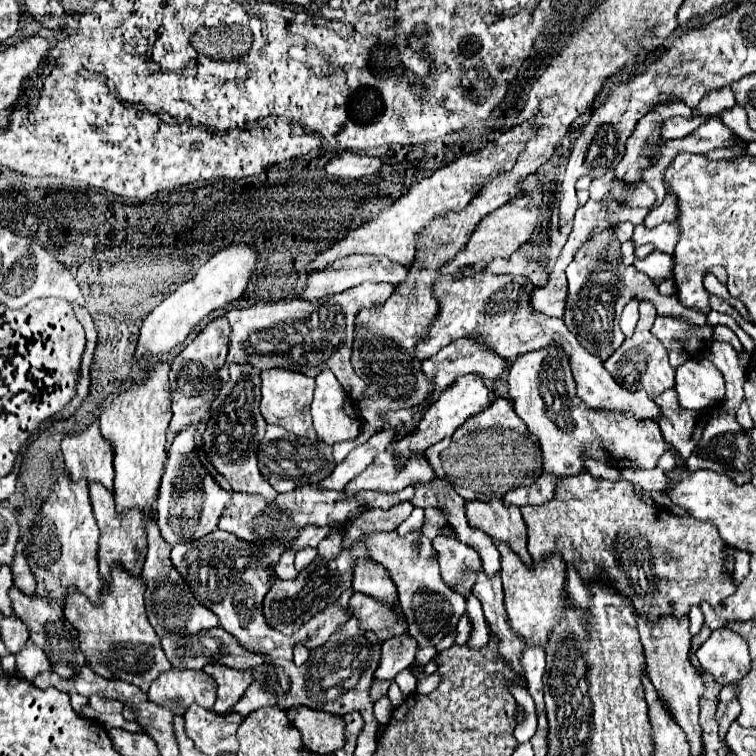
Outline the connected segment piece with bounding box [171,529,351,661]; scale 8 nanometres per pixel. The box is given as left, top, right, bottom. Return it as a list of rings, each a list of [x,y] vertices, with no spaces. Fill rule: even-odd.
[[[211,531],[207,537],[201,537],[199,541],[193,543],[179,543],[171,551],[171,563],[179,571],[179,575],[187,581],[191,587],[195,599],[203,603],[207,609],[211,609],[219,617],[219,625],[229,631],[231,635],[237,637],[237,641],[255,653],[265,653],[270,661],[275,659],[293,659],[293,647],[297,643],[305,645],[309,651],[325,645],[325,641],[345,625],[345,621],[351,619],[351,611],[347,607],[341,607],[339,601],[327,605],[323,611],[313,615],[303,627],[293,633],[291,637],[271,629],[265,623],[261,603],[267,593],[267,583],[263,581],[263,575],[271,573],[269,569],[279,561],[281,553],[285,549],[275,547],[275,545],[253,545],[237,539],[235,535],[227,531]],[[275,657],[275,659],[271,659]]]

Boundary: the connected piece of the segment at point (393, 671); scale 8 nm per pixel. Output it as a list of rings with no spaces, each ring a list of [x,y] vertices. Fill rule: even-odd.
[[[403,633],[399,637],[391,637],[383,643],[381,653],[381,665],[375,671],[377,679],[395,679],[397,673],[411,667],[415,663],[415,655],[419,651],[419,643],[409,633]]]

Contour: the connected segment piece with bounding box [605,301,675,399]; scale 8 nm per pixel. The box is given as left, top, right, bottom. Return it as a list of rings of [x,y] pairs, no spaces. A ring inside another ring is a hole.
[[[651,301],[639,303],[639,323],[631,337],[623,341],[623,345],[605,361],[605,369],[611,373],[611,377],[623,385],[623,389],[635,393],[639,389],[645,389],[649,397],[659,397],[663,391],[671,389],[675,385],[675,369],[669,365],[667,349],[649,333],[653,321],[655,321],[655,307]]]

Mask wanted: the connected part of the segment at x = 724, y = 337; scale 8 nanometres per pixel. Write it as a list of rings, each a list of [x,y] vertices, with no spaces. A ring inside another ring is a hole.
[[[715,325],[715,327],[713,327],[713,333],[715,333],[715,341],[727,341],[727,343],[731,343],[737,351],[743,351],[739,339],[735,337],[735,333],[733,333],[729,327],[725,327],[725,325]]]

